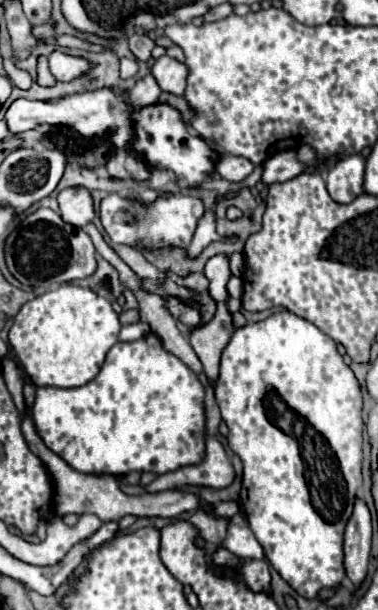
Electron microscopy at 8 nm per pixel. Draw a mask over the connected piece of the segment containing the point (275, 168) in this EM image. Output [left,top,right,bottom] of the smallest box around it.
[261,151,309,185]

